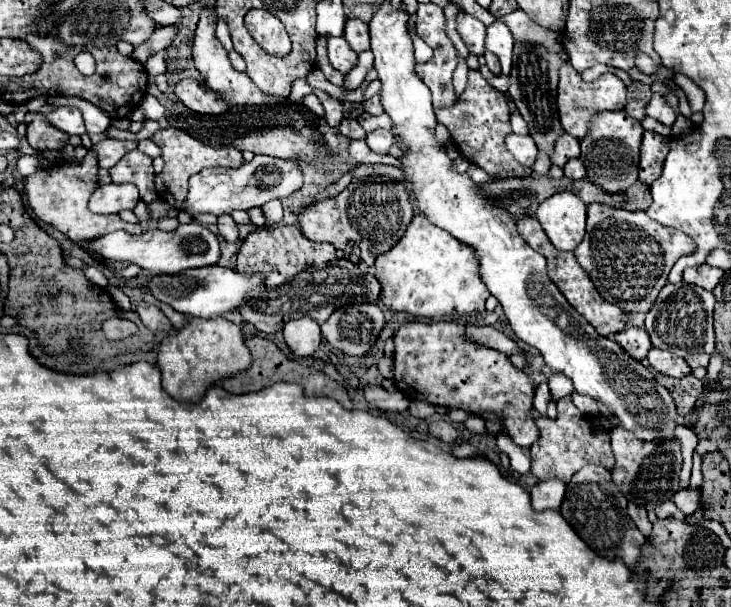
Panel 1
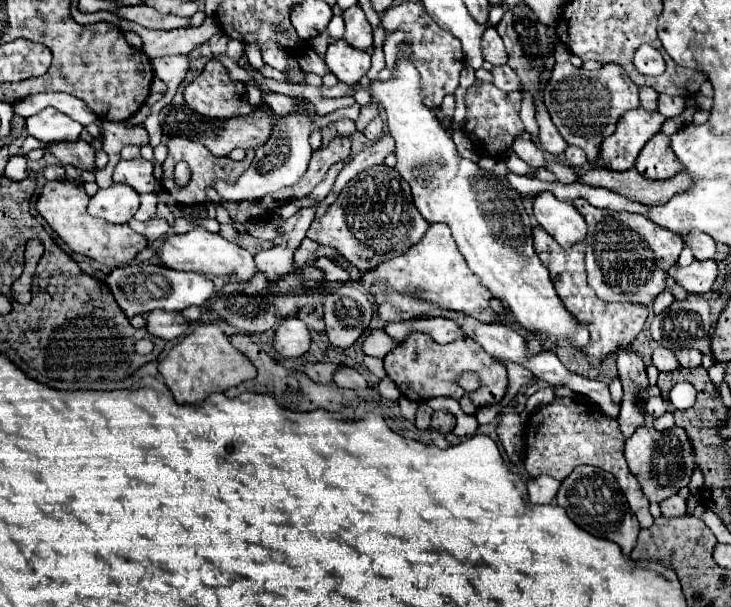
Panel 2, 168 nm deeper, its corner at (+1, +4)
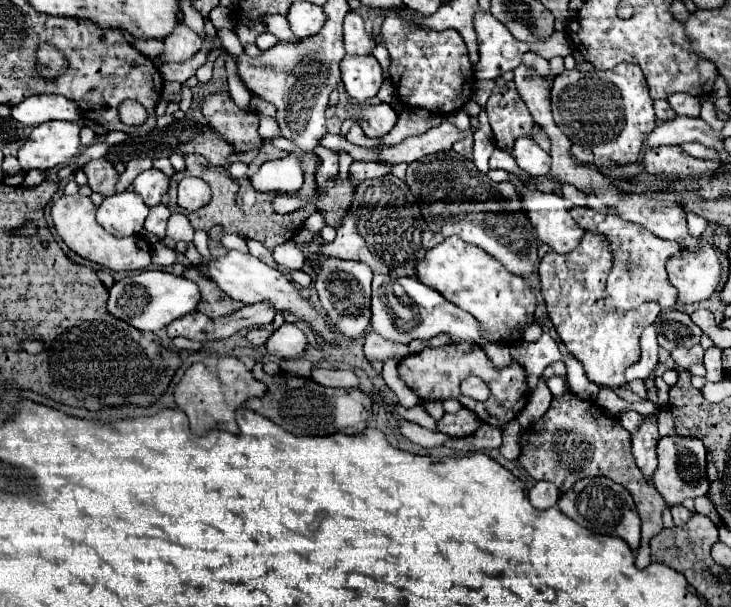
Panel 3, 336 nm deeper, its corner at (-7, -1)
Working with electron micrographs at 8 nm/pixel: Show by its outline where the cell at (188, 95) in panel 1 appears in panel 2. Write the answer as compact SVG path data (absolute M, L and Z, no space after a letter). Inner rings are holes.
M214 59L200 77L186 87L184 99L190 109L212 119L230 119L252 113L244 83L232 81L224 65Z

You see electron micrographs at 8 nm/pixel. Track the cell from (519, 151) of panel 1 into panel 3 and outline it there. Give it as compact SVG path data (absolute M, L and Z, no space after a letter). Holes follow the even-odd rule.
M530 136L518 138L512 156L518 162L518 166L530 176L546 176L550 170L550 154L544 152Z

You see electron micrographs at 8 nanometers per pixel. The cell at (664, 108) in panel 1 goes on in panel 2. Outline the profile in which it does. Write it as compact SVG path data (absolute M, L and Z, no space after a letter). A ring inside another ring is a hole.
M670 95L658 97L658 111L668 119L680 115L684 109L686 109L686 101L682 97L670 97Z

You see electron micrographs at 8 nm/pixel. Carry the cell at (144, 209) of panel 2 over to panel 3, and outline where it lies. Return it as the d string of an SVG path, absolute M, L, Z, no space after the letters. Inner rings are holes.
M160 204L160 206L152 206L152 208L150 208L150 214L148 214L146 222L144 222L144 228L146 228L148 232L156 234L158 238L164 238L168 216L170 216L168 206L164 206L164 204Z

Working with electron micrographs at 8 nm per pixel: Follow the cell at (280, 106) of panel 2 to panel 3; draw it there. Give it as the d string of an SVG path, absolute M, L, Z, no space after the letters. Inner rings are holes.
M252 96L252 102L250 102L250 106L252 106L252 110L254 112L258 112L258 114L266 114L266 116L276 116L276 108L270 104L270 102L266 102L266 100L262 100L260 96Z

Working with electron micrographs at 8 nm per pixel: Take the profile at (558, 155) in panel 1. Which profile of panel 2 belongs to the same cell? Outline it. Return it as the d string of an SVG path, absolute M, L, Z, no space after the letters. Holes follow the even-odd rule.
M542 101L542 105L538 105L538 111L536 111L536 121L538 121L538 129L540 129L540 145L544 151L552 153L552 155L560 155L564 153L564 149L568 147L568 143L560 137L558 129L554 127L554 123L550 121L550 115L548 115L548 109Z

